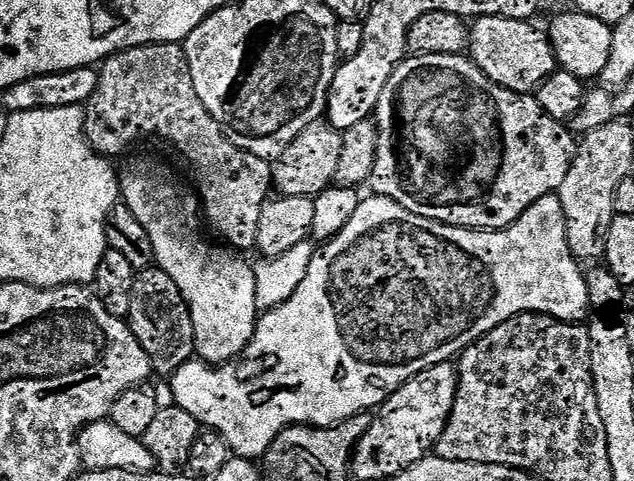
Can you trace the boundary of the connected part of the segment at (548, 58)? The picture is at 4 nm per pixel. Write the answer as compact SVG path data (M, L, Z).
M478 17L471 22L467 48L471 60L496 85L506 87L515 93L531 94L551 73L557 72L556 57L552 54L552 46L547 36L535 29L535 24L526 21L515 21L505 17Z

